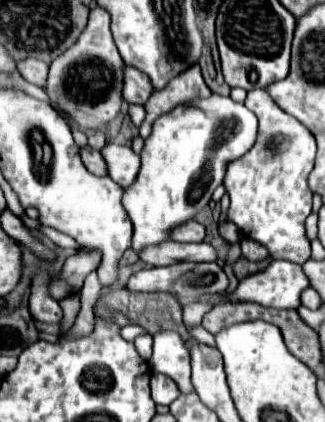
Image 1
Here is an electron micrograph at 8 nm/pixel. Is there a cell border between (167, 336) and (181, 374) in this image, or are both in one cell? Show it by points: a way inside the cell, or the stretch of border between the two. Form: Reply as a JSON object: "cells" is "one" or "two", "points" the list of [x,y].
{"cells":"one","points":[[171,355]]}

